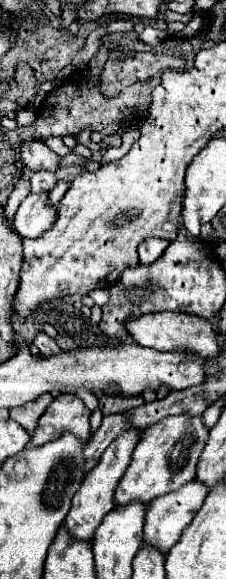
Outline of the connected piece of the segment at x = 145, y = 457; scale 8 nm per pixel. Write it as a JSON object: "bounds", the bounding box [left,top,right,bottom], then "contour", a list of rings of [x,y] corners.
{"bounds":[116,416,208,504],"contour":[[[166,416],[160,422],[148,426],[144,438],[134,448],[132,462],[116,488],[116,504],[128,504],[132,500],[142,500],[144,504],[148,504],[150,500],[164,496],[172,490],[178,490],[180,486],[190,482],[196,476],[196,464],[206,446],[206,440],[208,428],[204,426],[200,416]]]}

